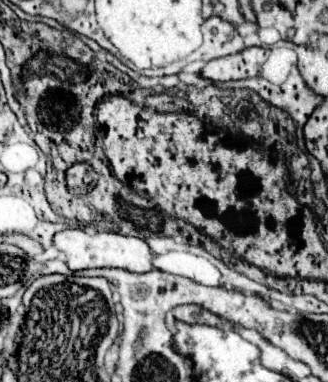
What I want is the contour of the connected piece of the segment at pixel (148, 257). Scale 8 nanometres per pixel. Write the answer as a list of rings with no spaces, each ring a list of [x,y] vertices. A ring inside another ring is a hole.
[[[66,229],[54,235],[54,245],[66,253],[68,267],[72,271],[90,269],[90,267],[114,267],[114,269],[126,269],[130,273],[148,273],[154,269],[152,265],[154,253],[148,247],[148,243],[138,237],[124,237],[120,233],[108,233],[108,231],[86,233],[84,229]]]

